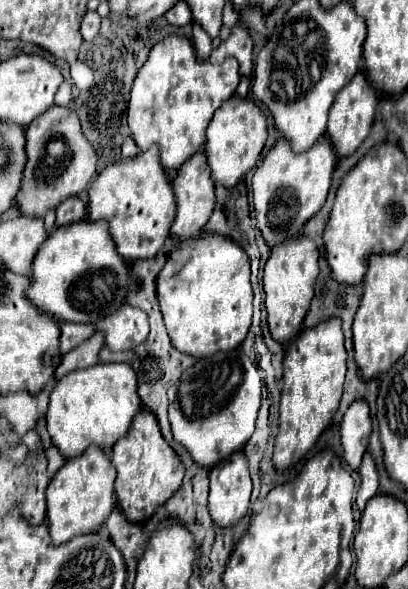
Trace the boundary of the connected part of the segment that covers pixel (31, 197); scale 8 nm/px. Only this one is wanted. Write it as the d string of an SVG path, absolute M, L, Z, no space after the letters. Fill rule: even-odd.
M53 106L49 112L33 120L33 124L27 126L25 130L25 152L27 152L27 162L25 162L25 174L21 180L21 190L17 192L17 206L23 216L37 216L43 218L47 210L57 208L63 200L77 196L83 192L93 174L95 174L95 164L97 164L97 152L93 146L87 142L87 138L81 132L79 118L73 110L67 106ZM53 142L63 142L65 152L63 154L53 154L49 152L49 146ZM63 156L65 156L65 168L63 168ZM45 162L45 168L39 168L39 164ZM51 176L51 178L45 178Z

